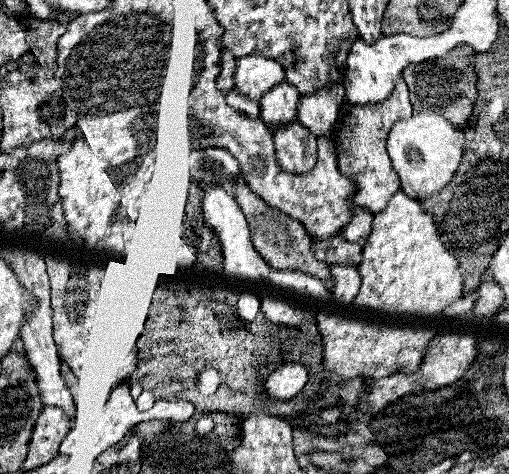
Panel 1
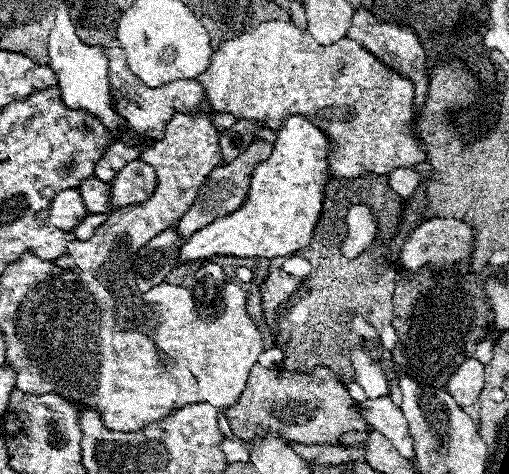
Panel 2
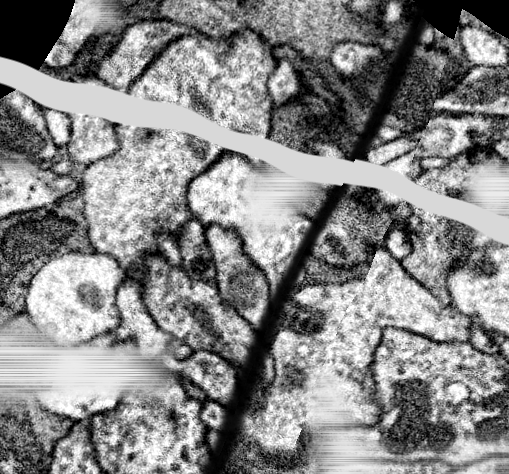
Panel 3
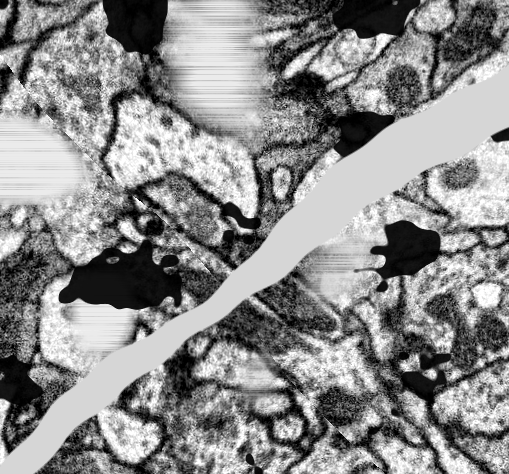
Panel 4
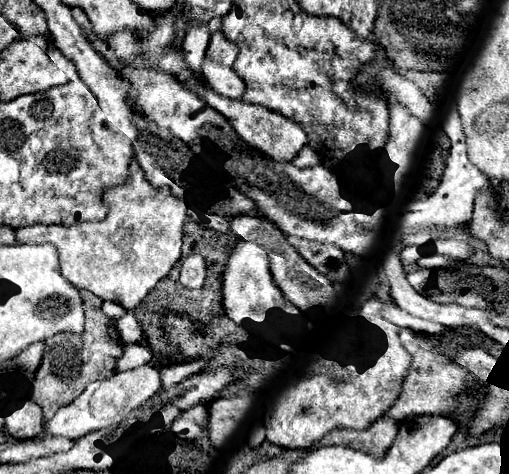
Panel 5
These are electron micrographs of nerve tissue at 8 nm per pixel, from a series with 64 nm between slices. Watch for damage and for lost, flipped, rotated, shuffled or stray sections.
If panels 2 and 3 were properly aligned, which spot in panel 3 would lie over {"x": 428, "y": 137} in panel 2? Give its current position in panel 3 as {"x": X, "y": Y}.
{"x": 247, "y": 43}

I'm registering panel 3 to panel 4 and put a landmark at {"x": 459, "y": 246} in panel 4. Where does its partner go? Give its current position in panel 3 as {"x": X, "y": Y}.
{"x": 449, "y": 340}

